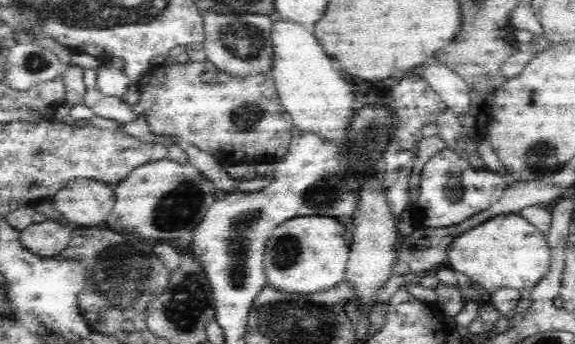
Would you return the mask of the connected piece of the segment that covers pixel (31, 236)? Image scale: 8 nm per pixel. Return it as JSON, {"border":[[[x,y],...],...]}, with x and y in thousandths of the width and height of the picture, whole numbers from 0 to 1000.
{"border":[[[83,634],[73,645],[56,645],[35,674],[38,709],[59,738],[85,750],[101,744],[117,715],[123,677],[115,654]]]}

